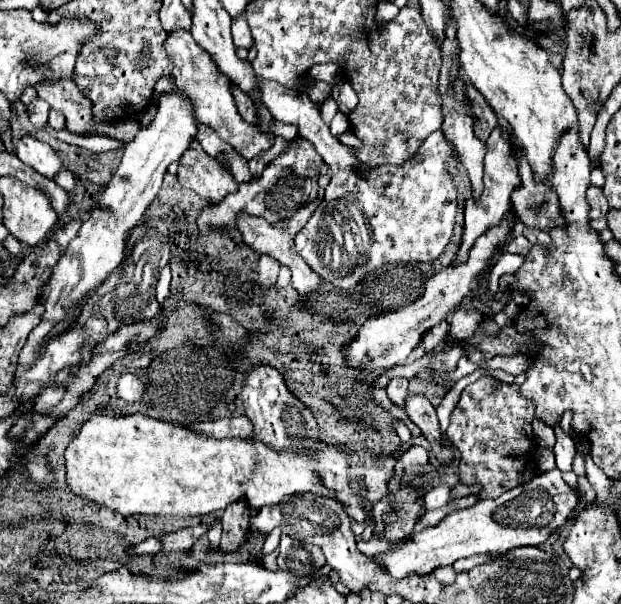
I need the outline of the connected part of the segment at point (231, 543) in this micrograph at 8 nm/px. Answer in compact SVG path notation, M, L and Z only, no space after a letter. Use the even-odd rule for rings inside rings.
M244 501L232 503L224 509L224 515L220 519L222 529L224 529L222 541L220 541L220 553L232 553L246 541L246 535L252 529L248 511L250 511L250 507Z

